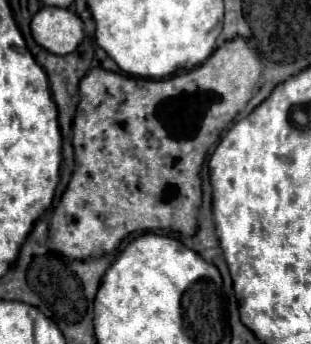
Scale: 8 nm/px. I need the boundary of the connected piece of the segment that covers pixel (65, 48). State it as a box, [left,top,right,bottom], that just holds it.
[31,6,83,56]

